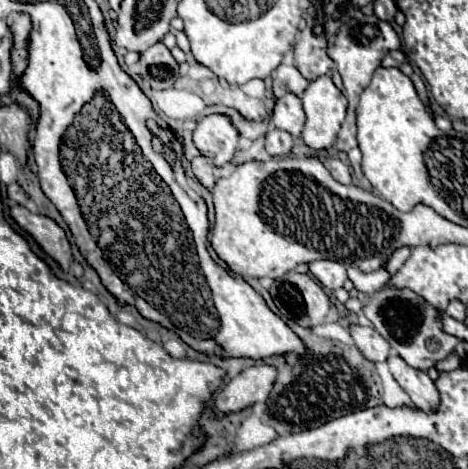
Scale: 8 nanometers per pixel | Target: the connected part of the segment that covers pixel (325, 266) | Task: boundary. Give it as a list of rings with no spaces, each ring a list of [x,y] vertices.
[[[315,260],[309,262],[309,274],[325,288],[337,290],[347,280],[347,270],[335,260]]]

